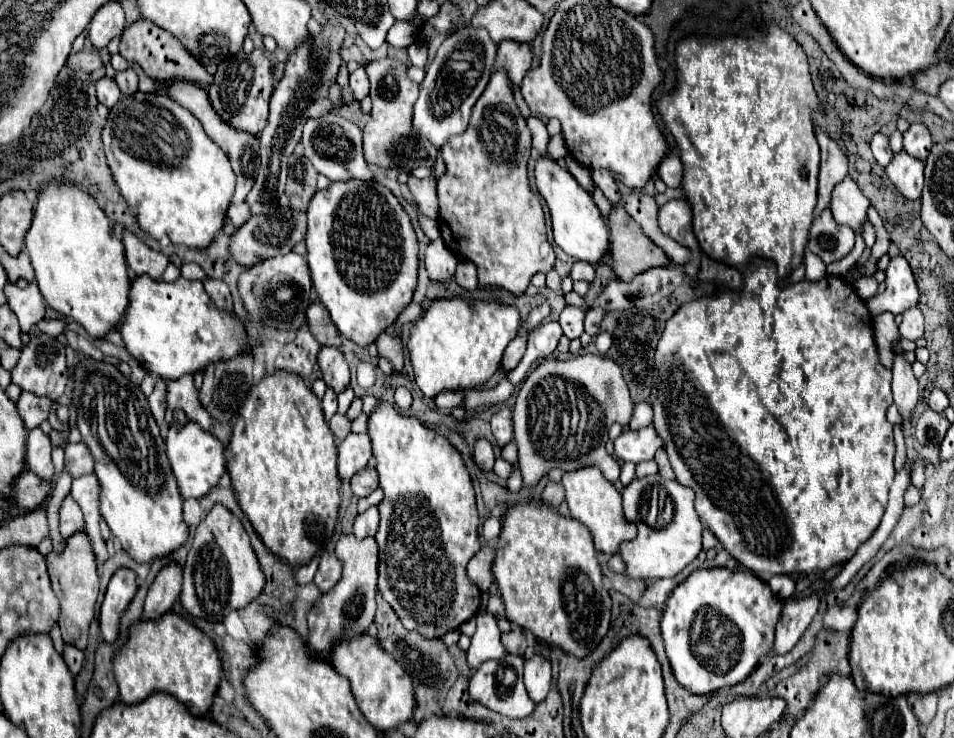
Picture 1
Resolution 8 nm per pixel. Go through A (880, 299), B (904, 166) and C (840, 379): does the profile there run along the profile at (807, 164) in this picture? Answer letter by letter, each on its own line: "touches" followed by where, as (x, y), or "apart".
A: apart
B: apart
C: touches (764, 260)

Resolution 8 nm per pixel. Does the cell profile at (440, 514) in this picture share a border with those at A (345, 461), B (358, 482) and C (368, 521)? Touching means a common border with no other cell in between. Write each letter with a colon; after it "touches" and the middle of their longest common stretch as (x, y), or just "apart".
A: touches (371, 443)
B: touches (378, 476)
C: touches (379, 520)

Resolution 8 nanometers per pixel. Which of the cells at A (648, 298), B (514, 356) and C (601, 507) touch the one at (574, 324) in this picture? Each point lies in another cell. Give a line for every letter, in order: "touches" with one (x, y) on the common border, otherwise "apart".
A: touches (583, 322)
B: apart
C: apart

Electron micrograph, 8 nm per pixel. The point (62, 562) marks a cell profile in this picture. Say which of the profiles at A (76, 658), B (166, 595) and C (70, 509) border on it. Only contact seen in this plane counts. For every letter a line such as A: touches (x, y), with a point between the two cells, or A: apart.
A: touches (74, 646)
B: apart
C: touches (76, 532)

